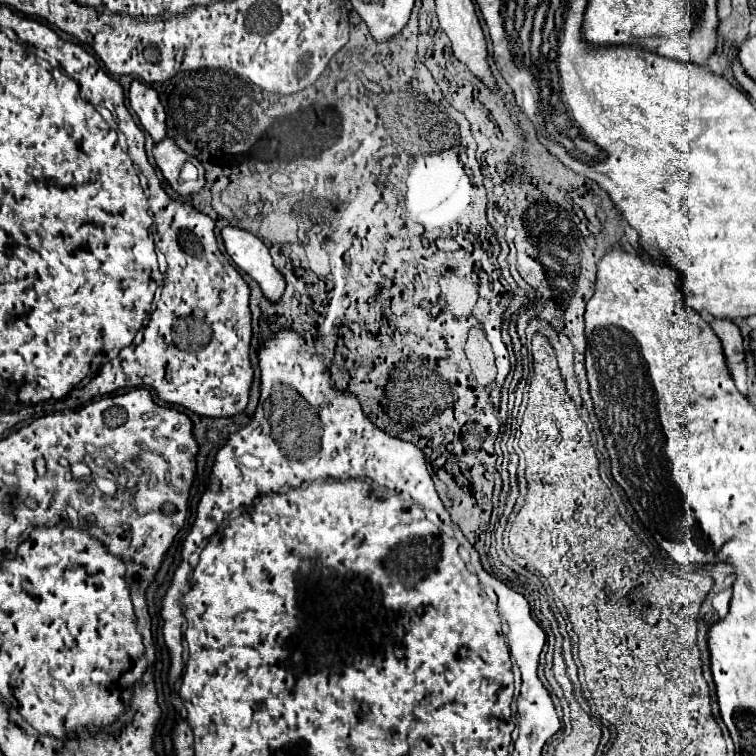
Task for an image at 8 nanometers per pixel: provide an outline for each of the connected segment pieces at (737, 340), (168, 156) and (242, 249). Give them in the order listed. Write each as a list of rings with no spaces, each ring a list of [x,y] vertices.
[[[713,318],[711,320],[711,328],[721,338],[727,360],[729,362],[743,362],[745,350],[743,350],[743,338],[741,338],[741,332],[739,332],[737,324],[729,322],[729,320],[717,320],[717,318]]]
[[[163,138],[161,142],[157,142],[153,146],[153,156],[155,156],[155,162],[159,166],[159,170],[163,172],[165,180],[173,186],[175,192],[179,192],[181,196],[187,196],[187,194],[193,194],[193,192],[199,192],[205,184],[205,178],[203,178],[203,168],[199,162],[195,162],[195,166],[199,168],[199,178],[195,182],[189,182],[189,180],[181,180],[179,178],[179,166],[189,158],[175,142],[173,138]]]
[[[231,224],[221,230],[221,238],[231,260],[261,286],[271,302],[277,302],[283,294],[285,282],[281,272],[273,266],[269,248],[249,230]]]

